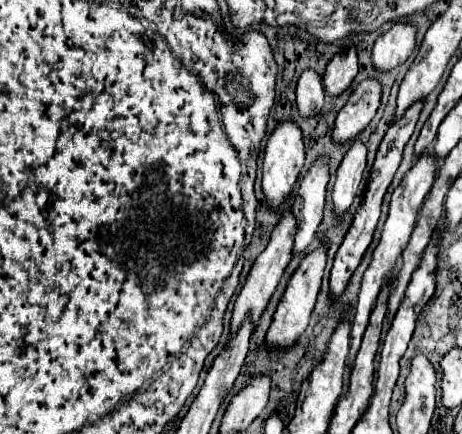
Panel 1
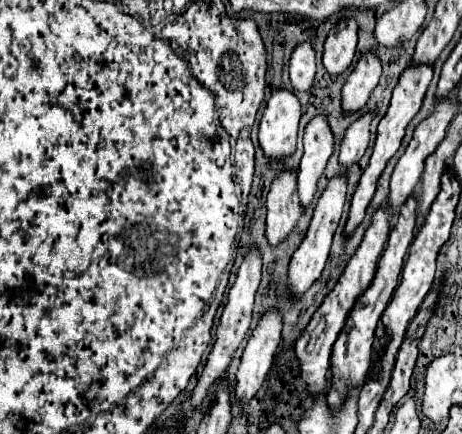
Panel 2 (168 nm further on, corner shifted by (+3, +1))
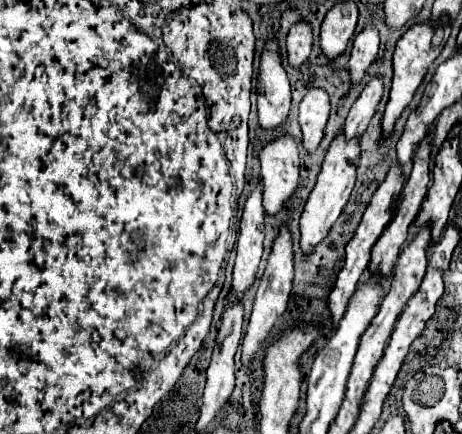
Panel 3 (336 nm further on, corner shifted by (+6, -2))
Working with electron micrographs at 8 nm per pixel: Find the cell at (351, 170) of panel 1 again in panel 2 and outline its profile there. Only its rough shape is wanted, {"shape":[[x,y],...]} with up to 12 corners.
{"shape":[[363,115],[341,141],[341,167],[353,167],[365,155],[371,117]]}

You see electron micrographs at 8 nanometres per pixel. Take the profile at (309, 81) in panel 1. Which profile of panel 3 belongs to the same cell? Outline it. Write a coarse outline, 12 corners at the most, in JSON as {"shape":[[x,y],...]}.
{"shape":[[296,22],[288,32],[288,60],[302,66],[312,50],[312,28]]}

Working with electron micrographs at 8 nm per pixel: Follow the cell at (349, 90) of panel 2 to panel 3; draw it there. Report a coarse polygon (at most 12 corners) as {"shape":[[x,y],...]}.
{"shape":[[378,28],[356,34],[350,56],[352,82],[366,76],[378,54]]}

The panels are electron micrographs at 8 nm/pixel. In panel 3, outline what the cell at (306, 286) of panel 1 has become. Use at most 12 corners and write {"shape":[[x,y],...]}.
{"shape":[[338,132],[300,218],[310,252],[356,182],[360,142]]}

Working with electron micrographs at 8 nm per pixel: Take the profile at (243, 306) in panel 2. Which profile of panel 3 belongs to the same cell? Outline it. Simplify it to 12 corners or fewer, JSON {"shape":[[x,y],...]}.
{"shape":[[262,178],[240,218],[230,302],[254,282],[262,258]]}

